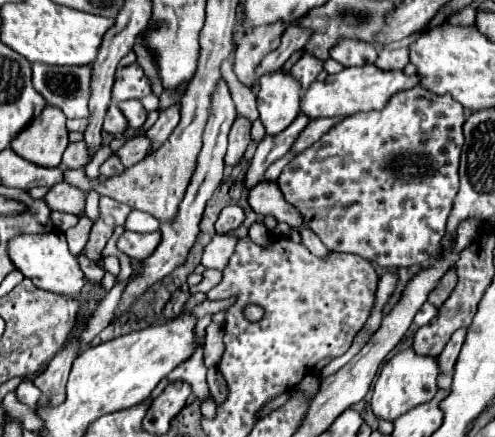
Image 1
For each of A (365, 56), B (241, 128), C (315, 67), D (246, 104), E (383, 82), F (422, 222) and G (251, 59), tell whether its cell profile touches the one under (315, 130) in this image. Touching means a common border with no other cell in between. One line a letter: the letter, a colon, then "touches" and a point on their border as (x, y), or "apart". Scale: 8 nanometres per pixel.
A: apart
B: apart
C: apart
D: apart
E: touches (325, 117)
F: touches (321, 137)
G: apart

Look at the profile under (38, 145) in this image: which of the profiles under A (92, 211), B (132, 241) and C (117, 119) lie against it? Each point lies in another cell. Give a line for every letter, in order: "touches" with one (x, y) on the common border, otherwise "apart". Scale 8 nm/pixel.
A: apart
B: apart
C: apart

